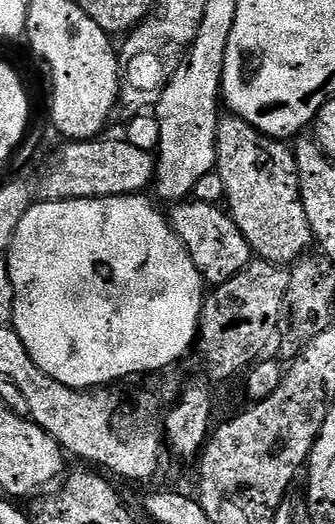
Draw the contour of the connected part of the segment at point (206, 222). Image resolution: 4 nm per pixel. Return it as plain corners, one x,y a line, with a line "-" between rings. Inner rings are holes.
182,201
168,211
170,228
178,235
178,240
186,247
196,269
207,284
227,283
236,273
240,273
252,261
248,241
234,224
234,220
221,206
213,203

